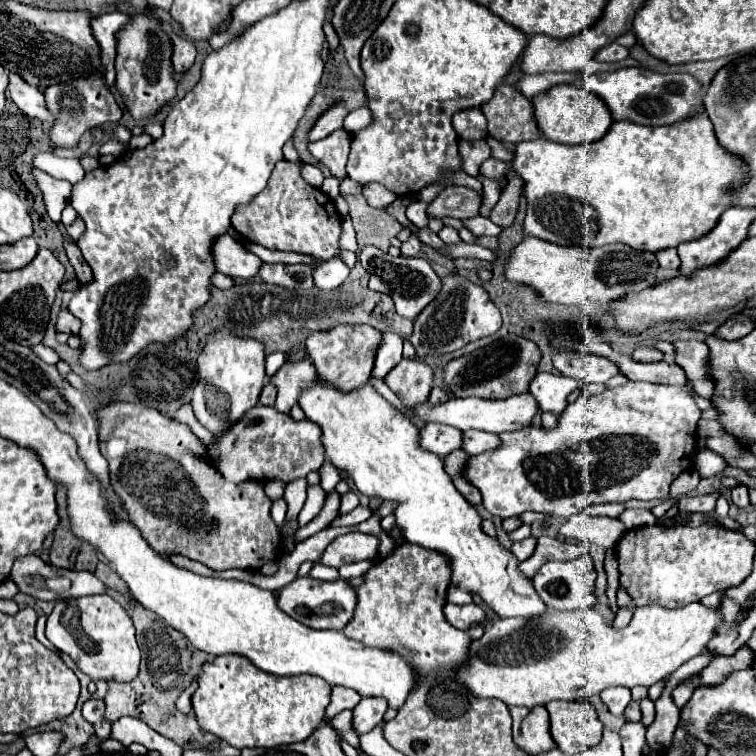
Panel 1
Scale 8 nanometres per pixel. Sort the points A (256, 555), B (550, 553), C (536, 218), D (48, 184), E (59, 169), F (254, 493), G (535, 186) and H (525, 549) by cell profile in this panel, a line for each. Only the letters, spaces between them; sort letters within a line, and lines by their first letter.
A F
B
C G
D
E
H

